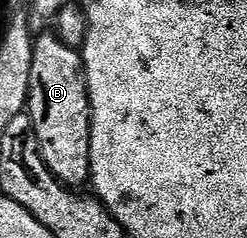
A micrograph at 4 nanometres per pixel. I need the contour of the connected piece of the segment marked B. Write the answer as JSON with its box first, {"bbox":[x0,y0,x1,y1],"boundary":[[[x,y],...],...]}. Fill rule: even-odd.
{"bbox":[27,32,91,188],"boundary":[[[41,32],[33,43],[31,88],[27,113],[41,145],[41,159],[64,186],[81,188],[90,181],[91,104],[85,59],[78,51],[61,42],[53,32]]]}

